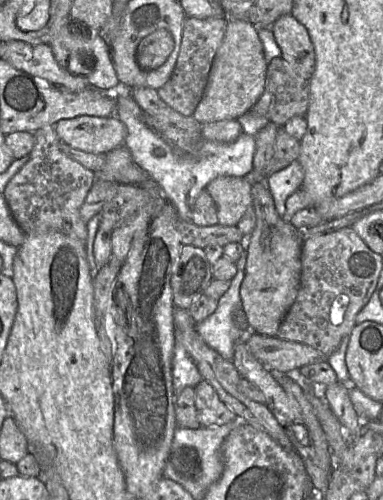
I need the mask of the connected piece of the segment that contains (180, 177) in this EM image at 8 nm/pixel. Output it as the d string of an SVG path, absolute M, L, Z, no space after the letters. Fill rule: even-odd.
M120 88L116 92L117 118L124 124L127 131L125 145L130 150L134 161L157 184L164 197L174 205L183 220L192 222L192 211L197 198L200 192L206 189L213 180L219 177L243 177L250 181L256 146L255 139L252 136L242 134L236 141L227 144L202 141L197 146L197 151L194 155L183 155L146 123L145 113L133 99L131 88Z

